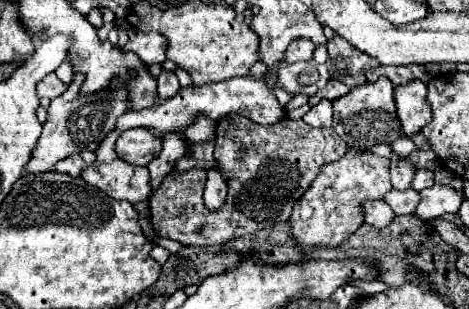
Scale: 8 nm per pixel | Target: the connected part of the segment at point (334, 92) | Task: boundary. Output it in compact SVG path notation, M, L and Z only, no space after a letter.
M329 81L321 91L317 92L315 95L309 97L308 103L311 107L315 106L321 99L329 99L329 101L335 101L343 95L349 93L349 87L339 83L339 81Z

